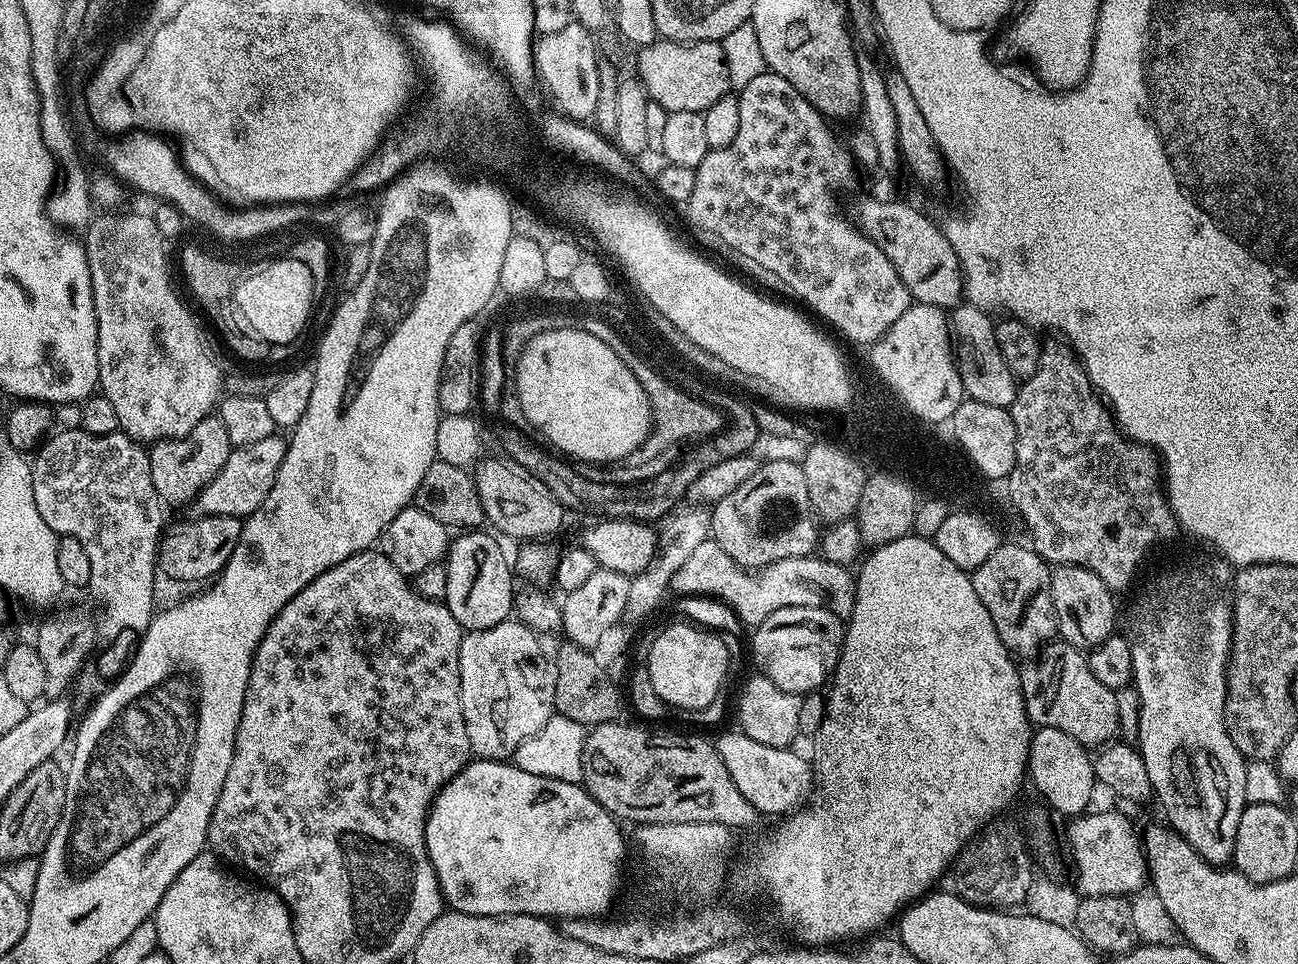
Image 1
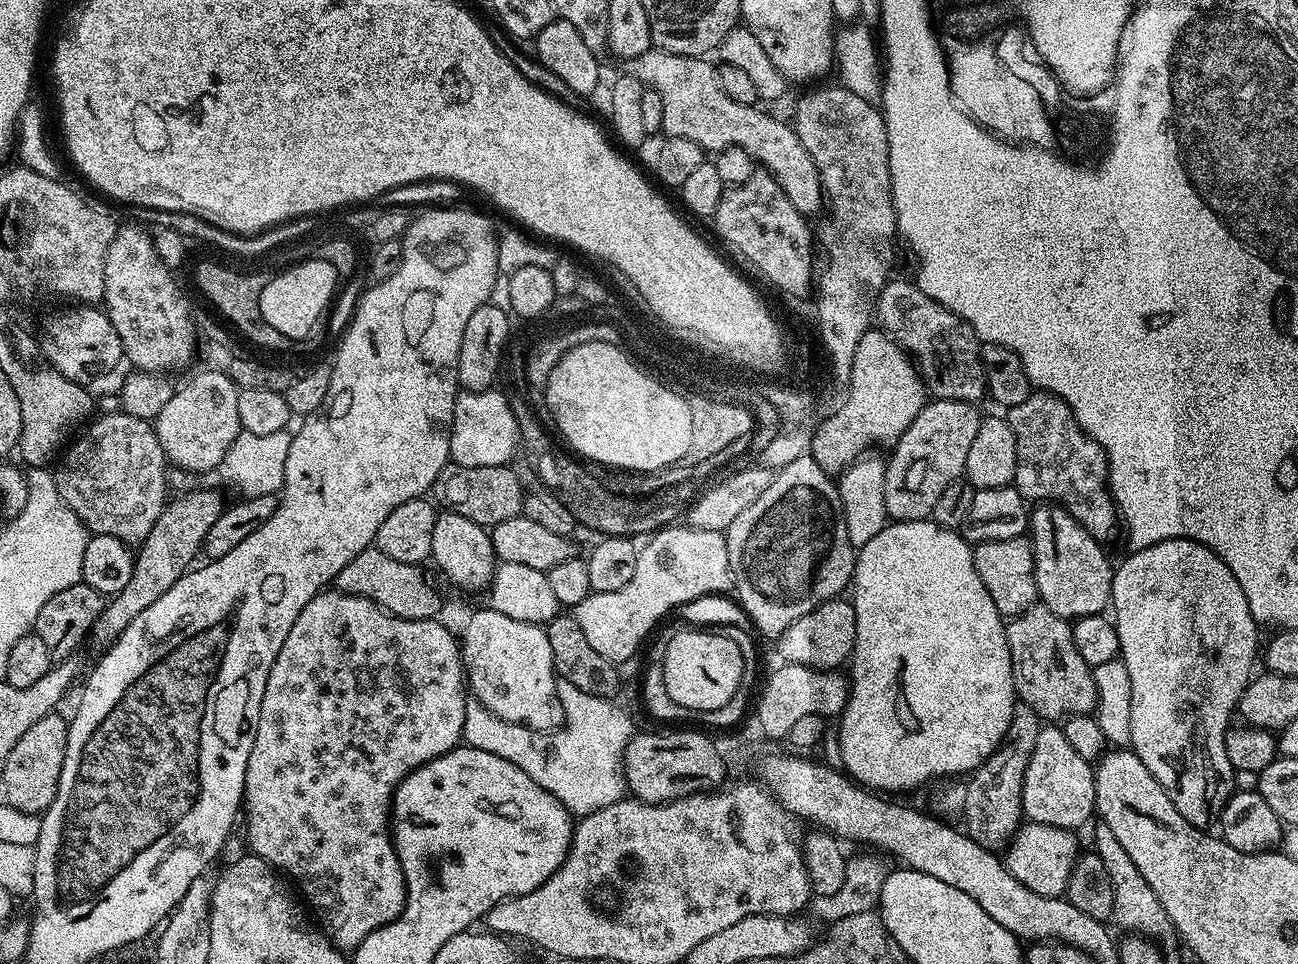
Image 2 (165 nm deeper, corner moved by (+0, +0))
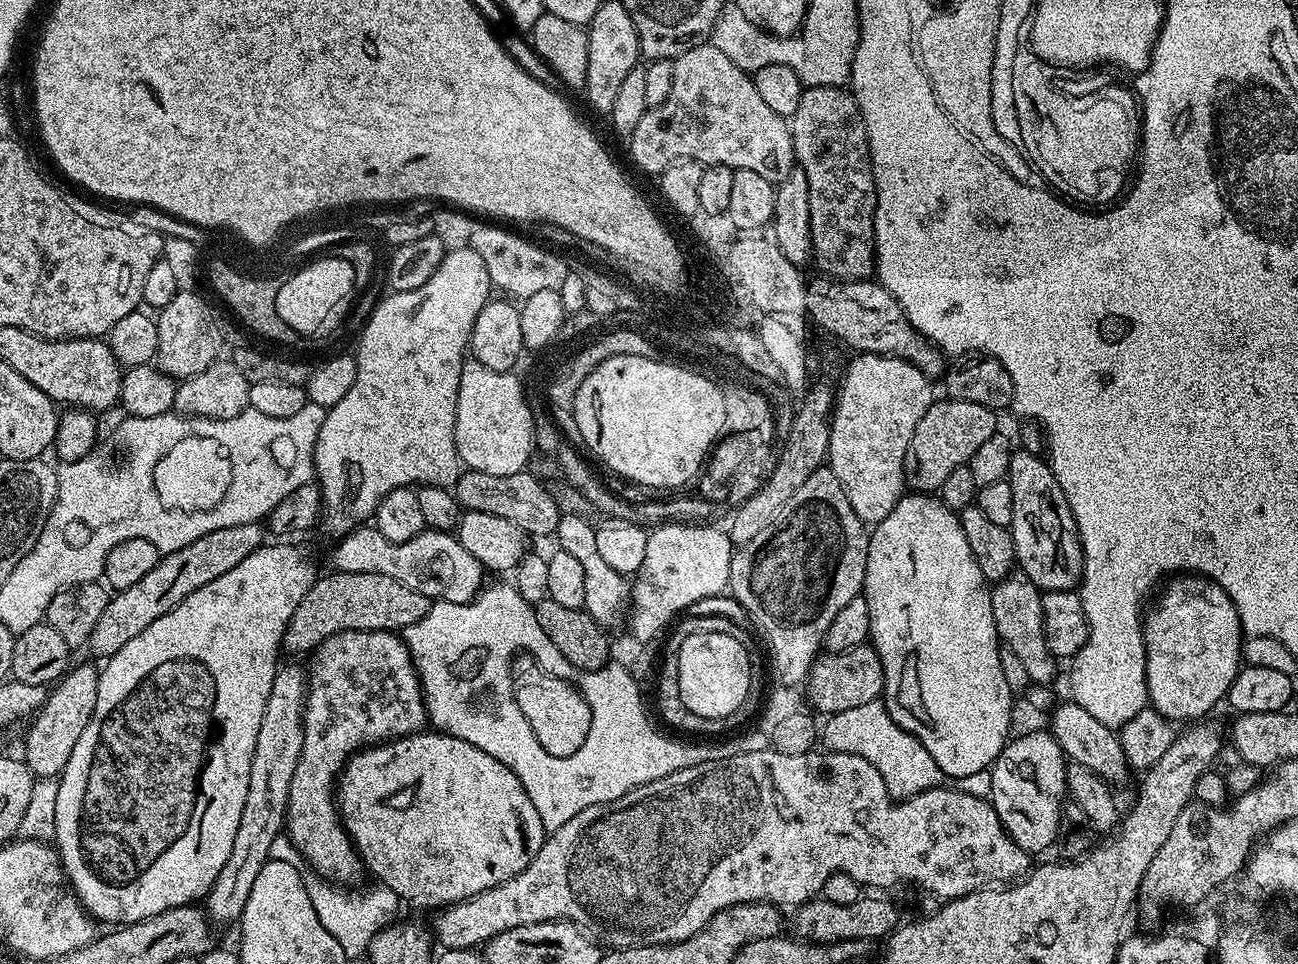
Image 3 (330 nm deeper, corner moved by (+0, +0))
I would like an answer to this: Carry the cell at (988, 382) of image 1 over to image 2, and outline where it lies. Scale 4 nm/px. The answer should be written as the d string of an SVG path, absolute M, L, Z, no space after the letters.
M911 279L888 280L875 297L874 320L897 346L911 356L925 389L933 397L961 400L967 404L985 399L984 363L980 360L982 344L976 332L967 320L958 318L958 314L934 302L934 298L922 294Z

